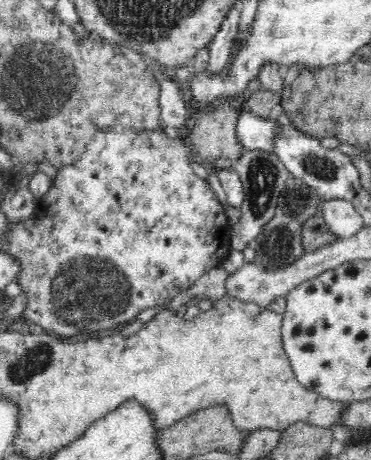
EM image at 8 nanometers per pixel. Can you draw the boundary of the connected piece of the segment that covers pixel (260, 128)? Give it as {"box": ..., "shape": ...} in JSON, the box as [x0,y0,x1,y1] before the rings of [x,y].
{"box":[237,110,281,151],"shape":[[[243,110],[239,117],[237,134],[247,150],[274,151],[276,136],[281,130],[278,120]]]}

